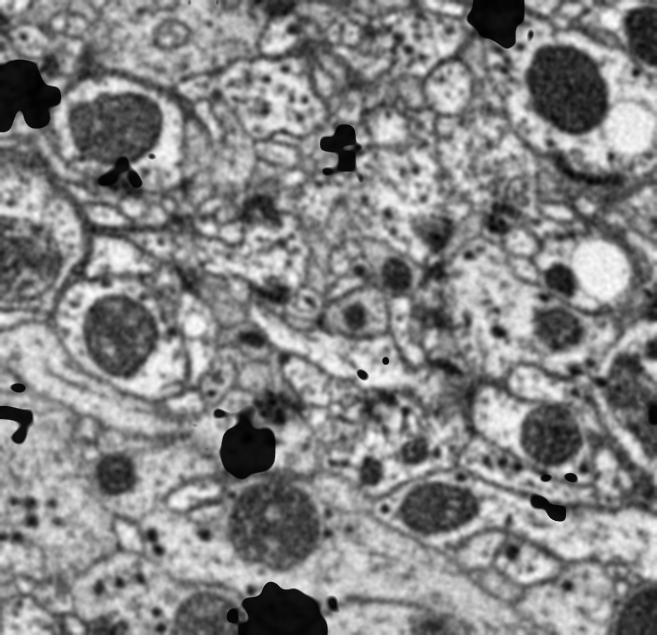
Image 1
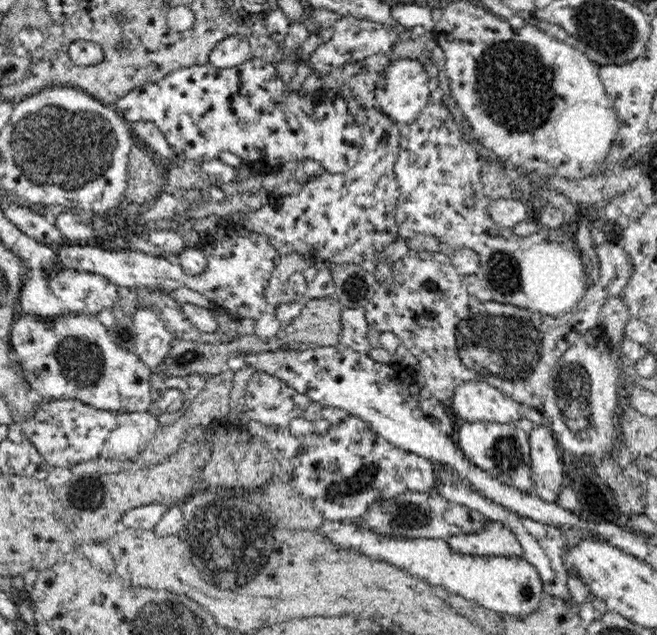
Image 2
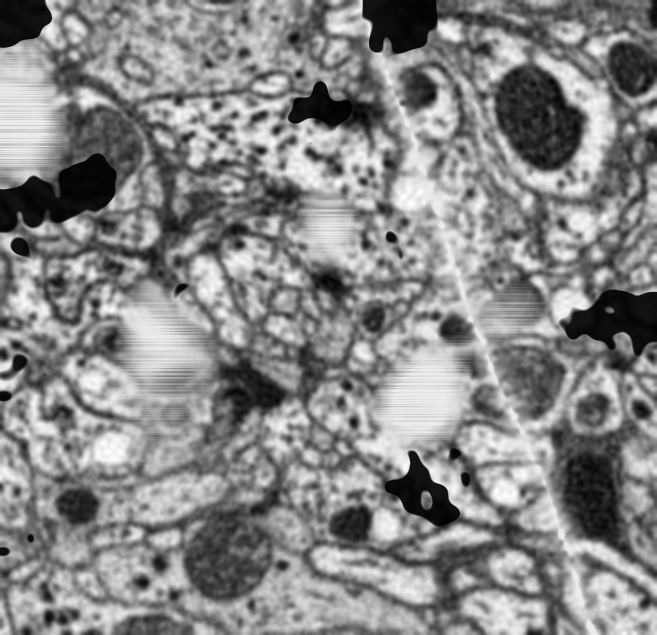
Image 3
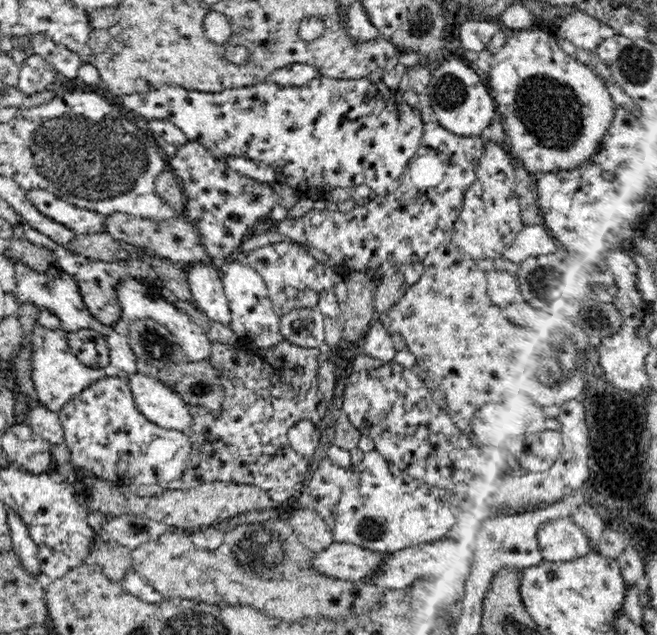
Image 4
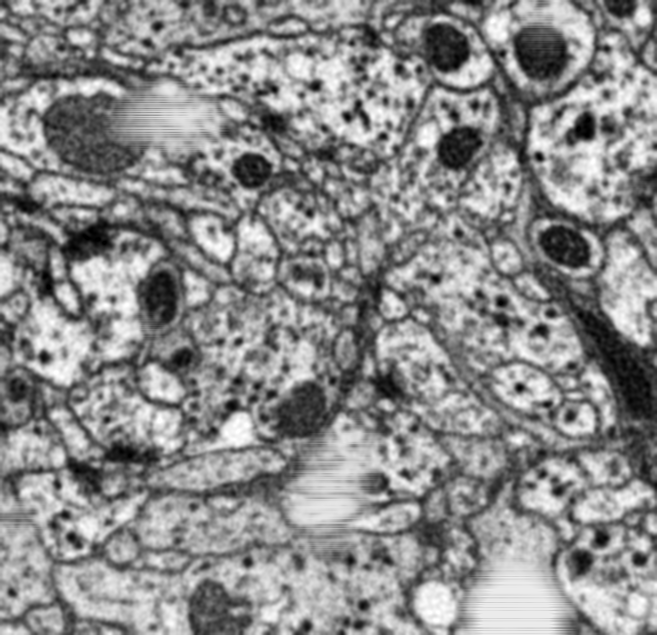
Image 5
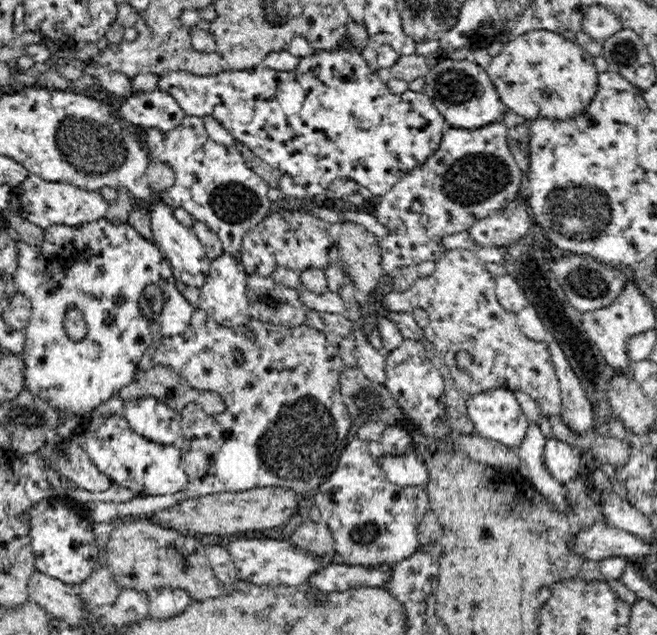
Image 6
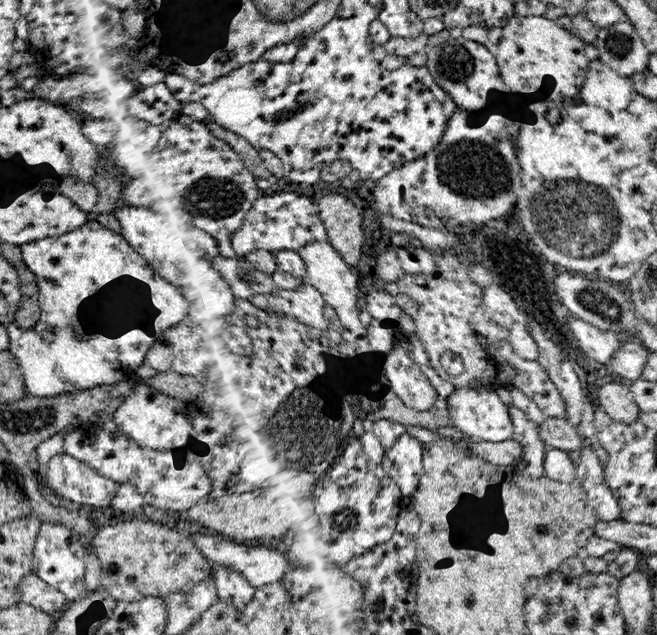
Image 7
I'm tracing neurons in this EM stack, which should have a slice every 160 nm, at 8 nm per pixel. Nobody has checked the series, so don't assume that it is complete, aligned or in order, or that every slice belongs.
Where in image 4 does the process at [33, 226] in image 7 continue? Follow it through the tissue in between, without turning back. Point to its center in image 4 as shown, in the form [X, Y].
[84, 222]

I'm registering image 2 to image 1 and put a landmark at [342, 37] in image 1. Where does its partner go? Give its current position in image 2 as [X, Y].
[291, 48]

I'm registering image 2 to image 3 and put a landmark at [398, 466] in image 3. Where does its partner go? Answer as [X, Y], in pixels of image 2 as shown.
[396, 433]

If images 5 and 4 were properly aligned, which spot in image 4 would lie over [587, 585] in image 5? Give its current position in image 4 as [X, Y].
[561, 614]

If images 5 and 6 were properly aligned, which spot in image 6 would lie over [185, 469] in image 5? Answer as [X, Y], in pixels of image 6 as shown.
[182, 505]

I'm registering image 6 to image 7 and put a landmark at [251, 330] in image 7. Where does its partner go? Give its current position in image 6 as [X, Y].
[249, 348]

